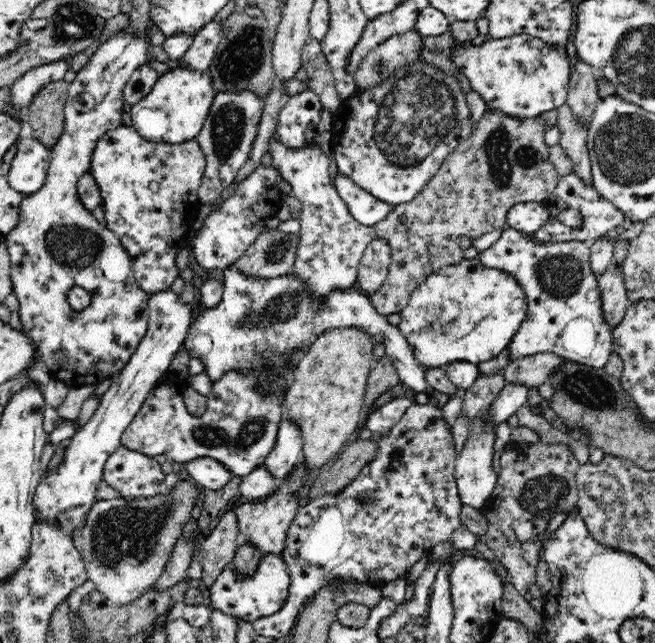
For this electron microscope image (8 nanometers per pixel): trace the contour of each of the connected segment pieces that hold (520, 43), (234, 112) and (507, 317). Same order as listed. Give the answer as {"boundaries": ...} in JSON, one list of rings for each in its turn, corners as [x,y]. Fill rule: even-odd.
{"boundaries":[[[[527,34],[502,39],[488,38],[479,46],[464,47],[451,55],[470,80],[472,89],[484,98],[488,110],[500,110],[517,119],[531,119],[567,104],[571,55],[567,46],[554,45]]],[[[242,89],[240,92],[217,92],[203,128],[196,136],[207,159],[204,178],[197,192],[202,204],[208,205],[215,199],[220,199],[222,190],[235,180],[238,171],[250,160],[254,140],[258,137],[262,123],[264,107],[265,98],[250,89]]],[[[479,257],[462,259],[456,264],[440,268],[414,289],[407,305],[401,312],[398,328],[408,339],[408,343],[416,355],[416,361],[425,370],[445,367],[448,364],[465,361],[480,365],[500,356],[507,348],[520,323],[526,319],[526,297],[507,272],[486,268]]]]}

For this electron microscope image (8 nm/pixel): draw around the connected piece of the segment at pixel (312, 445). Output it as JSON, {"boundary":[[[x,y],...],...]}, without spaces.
{"boundary":[[[336,327],[325,330],[315,337],[309,347],[299,356],[294,368],[294,380],[285,388],[282,404],[285,415],[296,420],[302,431],[302,451],[304,451],[304,464],[310,467],[323,468],[328,460],[336,457],[342,450],[344,443],[360,420],[364,394],[366,392],[367,378],[372,370],[372,358],[374,358],[374,346],[372,335],[360,327]]]}

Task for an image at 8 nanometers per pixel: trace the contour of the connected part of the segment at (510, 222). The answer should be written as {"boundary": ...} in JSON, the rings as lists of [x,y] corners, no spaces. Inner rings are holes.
{"boundary":[[[522,202],[515,204],[507,212],[507,225],[520,233],[536,233],[542,229],[550,218],[544,204],[538,202]]]}

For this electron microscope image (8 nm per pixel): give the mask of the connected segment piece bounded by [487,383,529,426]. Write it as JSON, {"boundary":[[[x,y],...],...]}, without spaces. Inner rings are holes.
{"boundary":[[[506,383],[487,410],[496,426],[528,403],[528,387],[520,383]]]}

